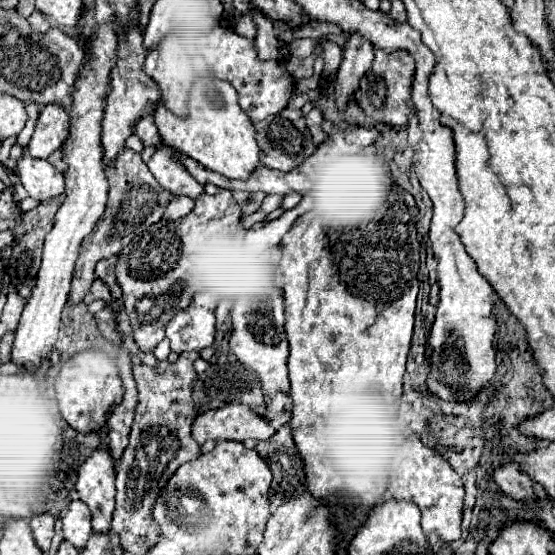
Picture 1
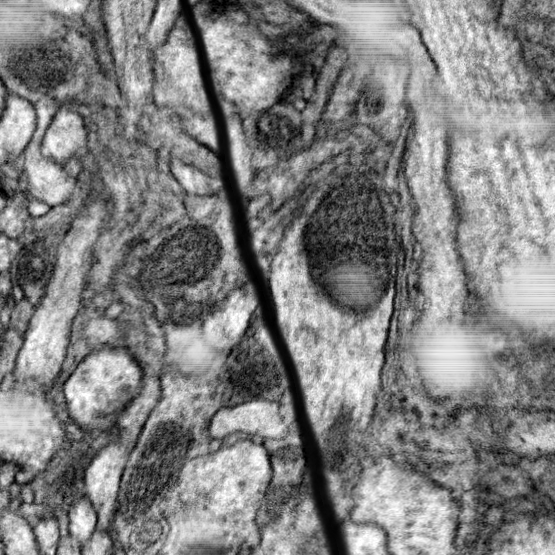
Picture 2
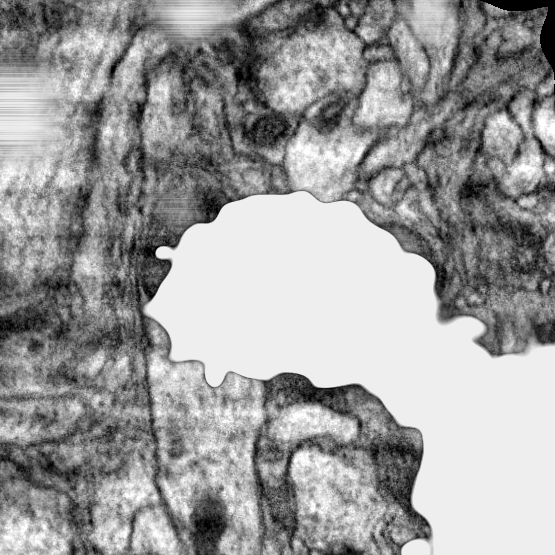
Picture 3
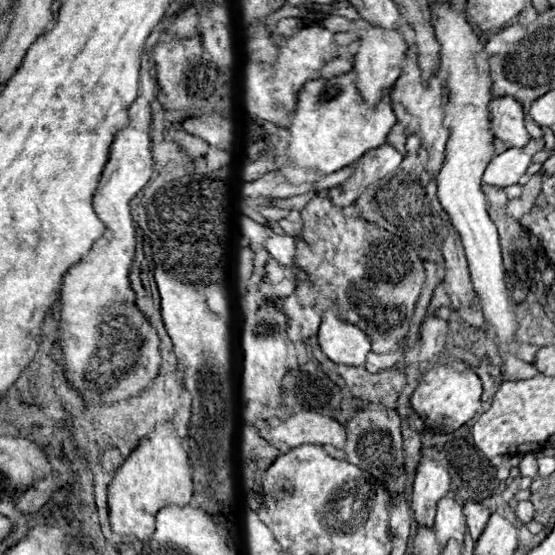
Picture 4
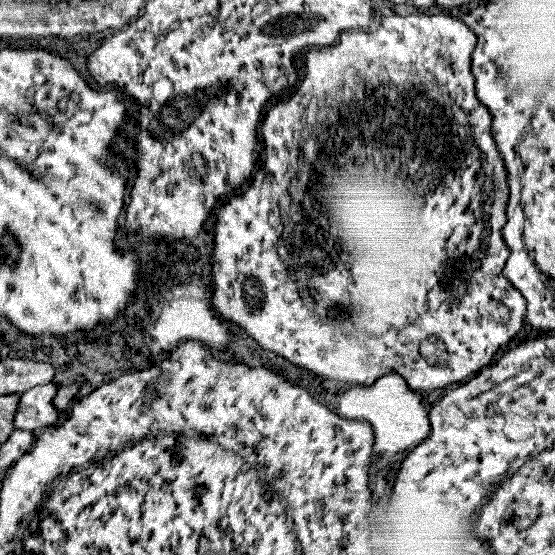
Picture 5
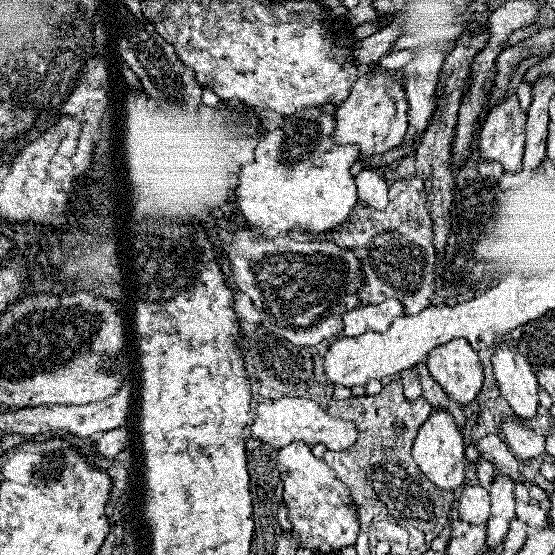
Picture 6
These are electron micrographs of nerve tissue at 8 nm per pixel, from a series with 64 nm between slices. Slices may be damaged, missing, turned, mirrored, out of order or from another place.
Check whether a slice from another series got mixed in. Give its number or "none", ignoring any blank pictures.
5

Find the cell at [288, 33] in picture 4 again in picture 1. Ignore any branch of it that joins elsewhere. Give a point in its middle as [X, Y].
[244, 25]

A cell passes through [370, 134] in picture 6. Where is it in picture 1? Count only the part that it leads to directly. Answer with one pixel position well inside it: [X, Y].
[168, 63]

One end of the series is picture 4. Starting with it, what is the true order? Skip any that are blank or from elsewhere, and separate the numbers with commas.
4, 1, 2, 3, 6

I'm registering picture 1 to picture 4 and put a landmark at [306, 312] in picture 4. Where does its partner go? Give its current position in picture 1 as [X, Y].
[228, 306]

